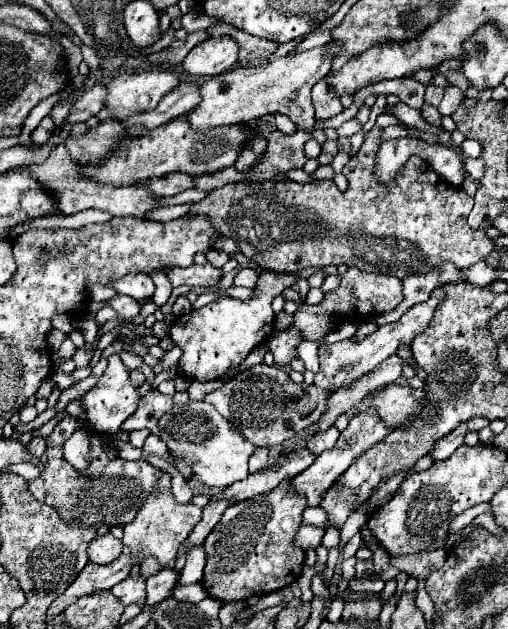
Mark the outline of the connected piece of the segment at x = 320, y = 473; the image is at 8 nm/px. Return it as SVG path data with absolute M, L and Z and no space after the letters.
M367 409L365 413L355 415L355 417L351 419L351 423L349 423L349 427L341 433L337 445L335 445L331 451L321 453L321 455L313 461L313 465L311 465L309 469L301 471L301 473L295 477L295 481L291 483L293 489L299 491L299 493L305 493L305 495L307 495L307 503L309 503L311 507L319 505L321 499L323 499L323 495L329 491L329 487L335 483L335 479L337 479L341 473L347 471L347 467L353 463L353 459L359 457L363 451L367 451L371 445L379 443L379 439L383 439L387 433L389 433L389 427L379 419L379 415L377 415L375 409Z

